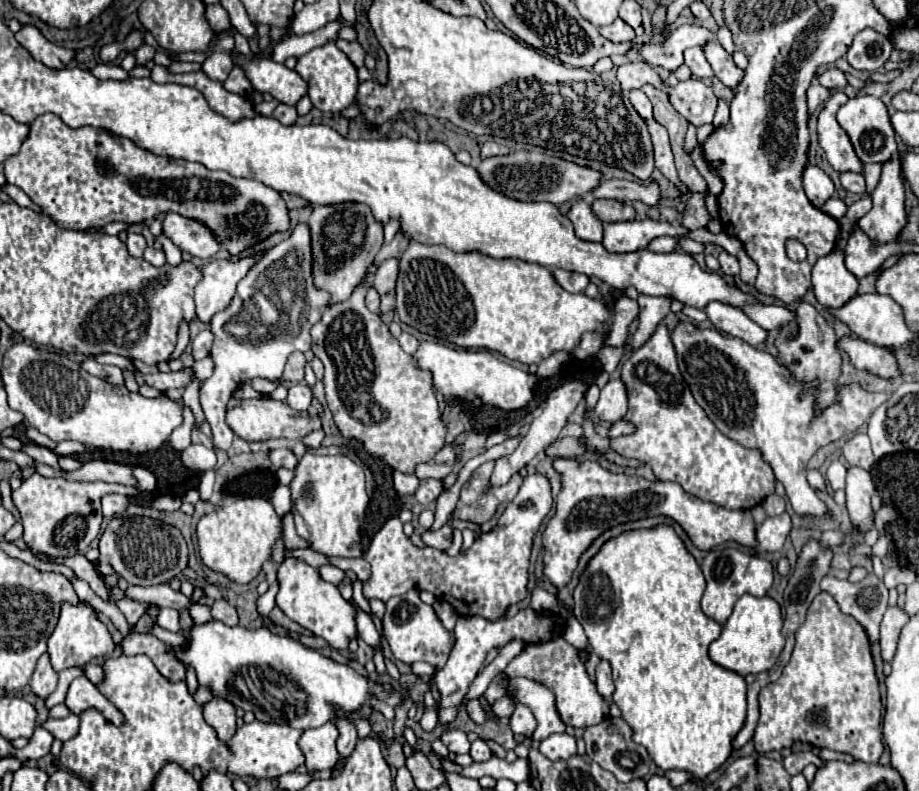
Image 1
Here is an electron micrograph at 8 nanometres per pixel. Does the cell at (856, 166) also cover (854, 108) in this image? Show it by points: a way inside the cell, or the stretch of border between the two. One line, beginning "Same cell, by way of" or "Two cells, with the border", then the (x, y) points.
Two cells, with the border (849, 99), (843, 106), (840, 106), (837, 113), (837, 121), (843, 128), (843, 131), (846, 131), (856, 156), (858, 156), (863, 165)

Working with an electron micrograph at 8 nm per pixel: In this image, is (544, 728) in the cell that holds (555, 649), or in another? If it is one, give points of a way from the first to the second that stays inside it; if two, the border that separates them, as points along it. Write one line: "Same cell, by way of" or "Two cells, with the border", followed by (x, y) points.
Two cells, with the border (509, 677), (529, 678), (549, 688), (555, 696), (556, 710), (562, 722), (567, 726)

